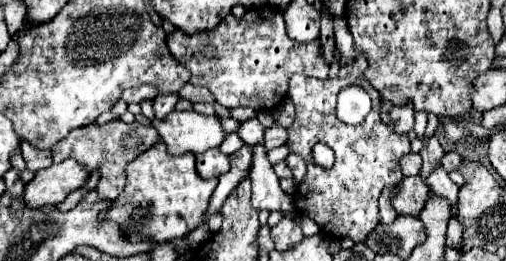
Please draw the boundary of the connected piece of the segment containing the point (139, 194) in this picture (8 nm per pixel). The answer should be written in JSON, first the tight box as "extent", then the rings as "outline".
{"extent":[106,141,218,243],"outline":[[[160,141],[152,145],[148,151],[138,155],[134,161],[128,163],[126,167],[126,185],[118,199],[108,207],[106,219],[118,223],[122,235],[130,241],[154,241],[154,243],[164,243],[170,239],[180,239],[184,237],[192,227],[198,227],[202,223],[210,195],[214,193],[214,187],[218,185],[218,179],[202,179],[196,175],[196,161],[192,153],[184,155],[170,155],[166,151],[166,145]]]}

